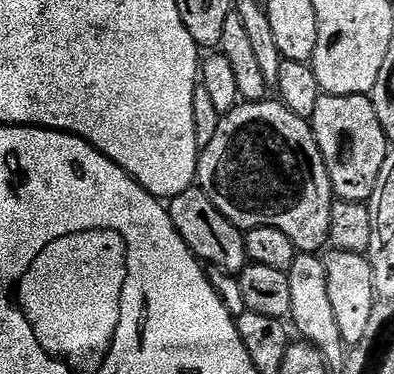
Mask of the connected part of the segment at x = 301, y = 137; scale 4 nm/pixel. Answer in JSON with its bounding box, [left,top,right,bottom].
[196,100,334,254]

